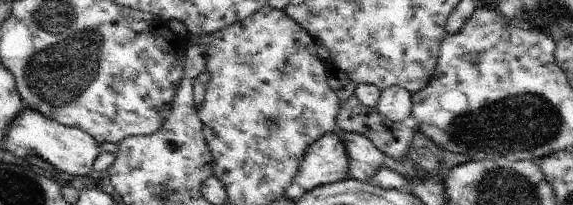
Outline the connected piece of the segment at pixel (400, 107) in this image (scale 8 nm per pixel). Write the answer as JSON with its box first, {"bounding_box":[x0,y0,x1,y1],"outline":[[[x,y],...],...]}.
{"bounding_box":[376,86,412,122],"outline":[[[390,86],[381,90],[376,109],[379,114],[393,122],[411,122],[412,94],[403,87]]]}

